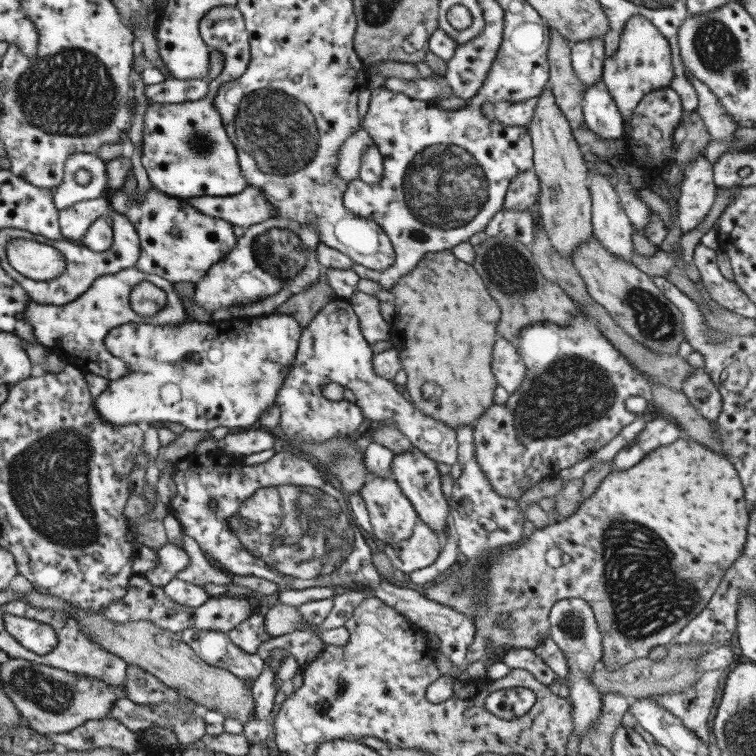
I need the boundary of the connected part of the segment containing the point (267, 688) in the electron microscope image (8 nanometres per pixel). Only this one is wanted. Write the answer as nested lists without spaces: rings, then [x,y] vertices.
[[[269,652],[263,656],[263,668],[259,678],[251,684],[251,694],[255,700],[255,718],[243,726],[243,736],[253,744],[263,744],[271,736],[271,702],[275,698],[275,674],[271,672],[271,656]]]

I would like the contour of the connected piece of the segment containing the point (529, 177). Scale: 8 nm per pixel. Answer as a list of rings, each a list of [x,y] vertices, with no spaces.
[[[525,168],[523,172],[515,174],[505,190],[505,208],[535,208],[535,202],[539,198],[539,180],[533,172],[533,168]]]

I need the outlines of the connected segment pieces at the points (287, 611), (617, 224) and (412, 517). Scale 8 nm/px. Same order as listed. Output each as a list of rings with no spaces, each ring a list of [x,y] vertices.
[[[265,604],[263,608],[263,628],[269,636],[283,636],[291,634],[293,630],[301,630],[301,616],[293,606],[271,606]]]
[[[595,170],[589,172],[589,190],[591,190],[591,224],[593,224],[593,240],[601,244],[613,256],[631,264],[635,256],[631,234],[633,224],[623,212],[617,194],[609,186],[605,178],[601,178]]]
[[[369,478],[363,488],[359,490],[365,506],[367,506],[367,516],[371,522],[371,538],[375,538],[381,546],[385,544],[395,544],[399,540],[407,540],[413,534],[413,528],[419,524],[417,512],[413,510],[411,502],[403,496],[399,490],[397,482],[393,478]]]

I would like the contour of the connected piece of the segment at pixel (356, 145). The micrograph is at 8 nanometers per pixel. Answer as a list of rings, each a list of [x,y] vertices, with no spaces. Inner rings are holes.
[[[359,120],[357,130],[345,138],[345,142],[337,150],[337,164],[333,168],[333,176],[339,178],[341,182],[349,184],[359,180],[359,166],[363,160],[363,154],[369,148],[377,148],[375,140],[369,136],[369,132],[363,128],[363,120]]]

